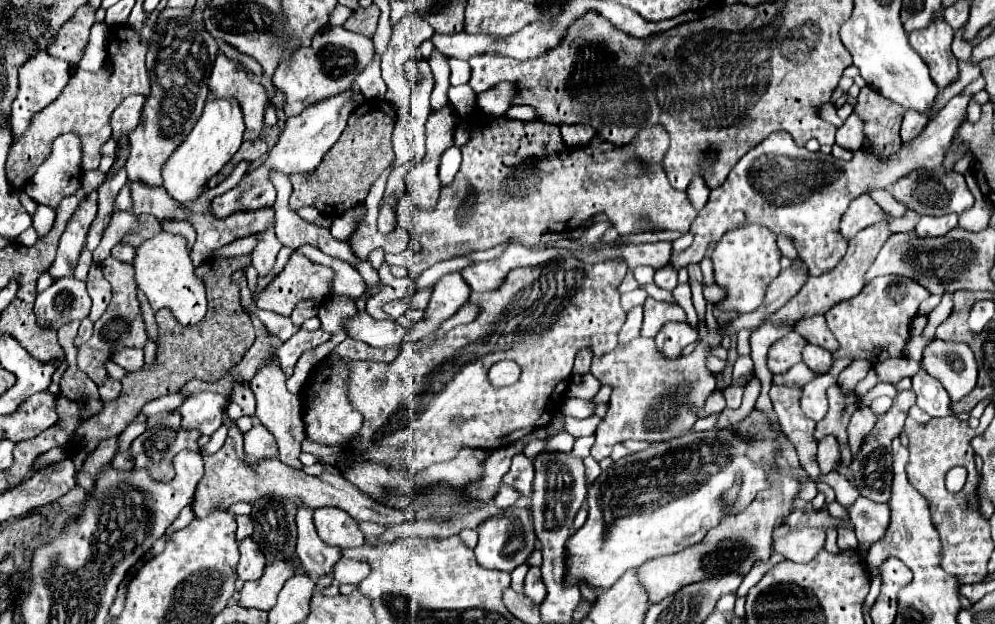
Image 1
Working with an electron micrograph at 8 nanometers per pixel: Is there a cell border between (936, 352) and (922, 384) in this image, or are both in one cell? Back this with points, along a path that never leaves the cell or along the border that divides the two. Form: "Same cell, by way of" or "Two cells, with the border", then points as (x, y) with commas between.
Two cells, with the border (921, 369), (924, 369), (931, 378), (937, 379), (942, 384), (946, 393), (950, 396), (951, 402)

